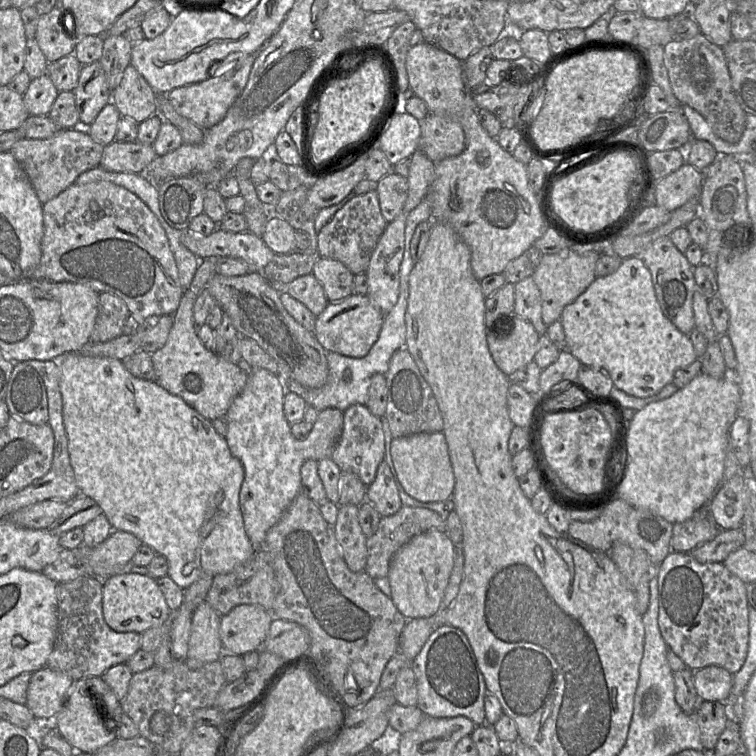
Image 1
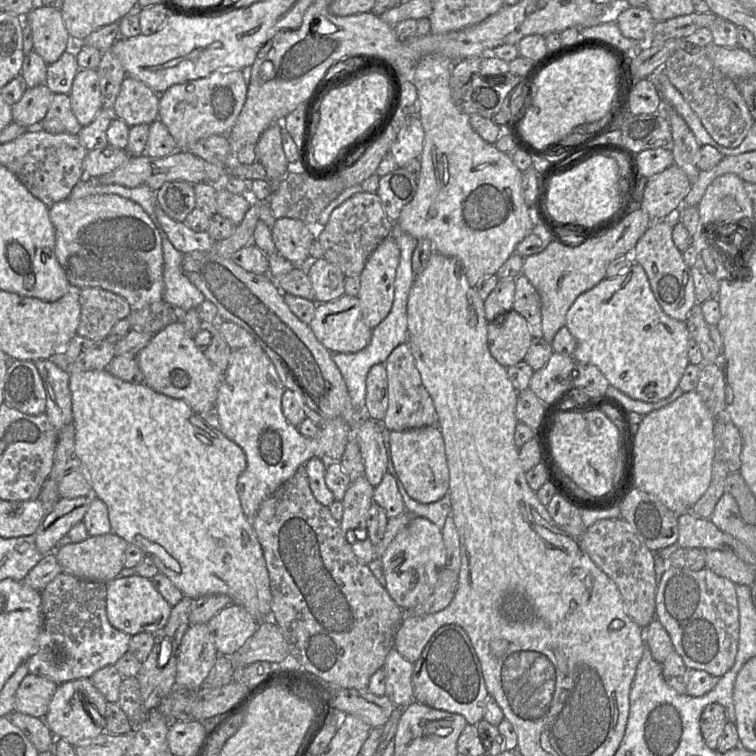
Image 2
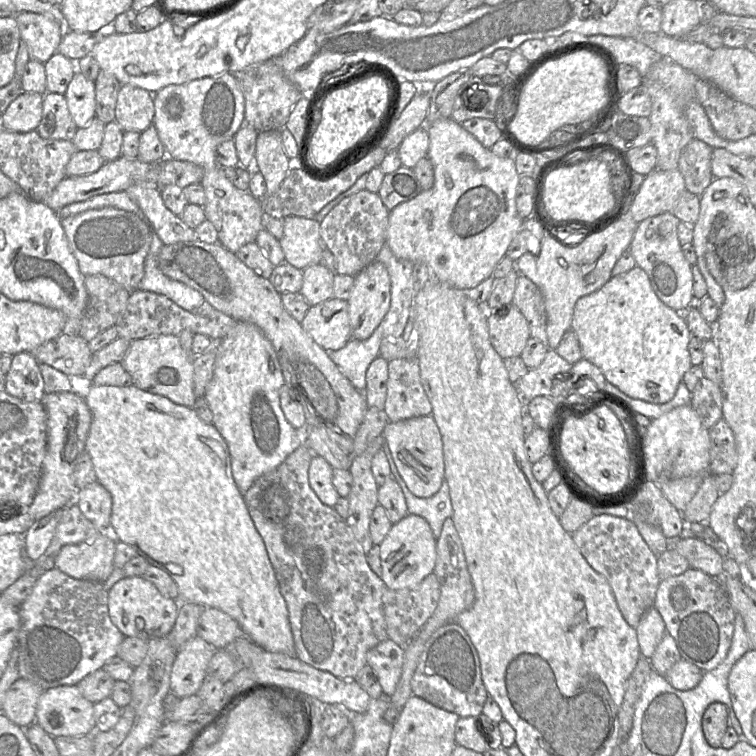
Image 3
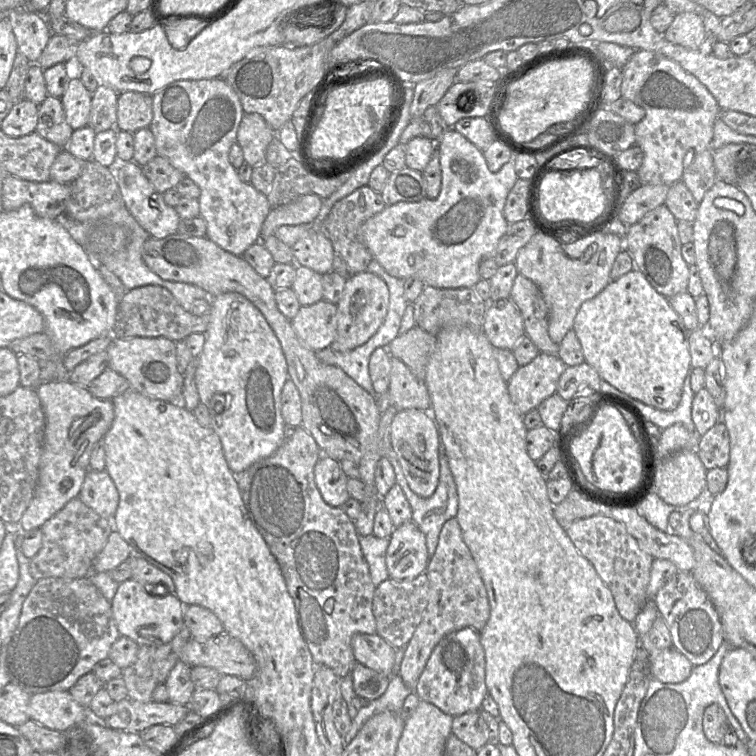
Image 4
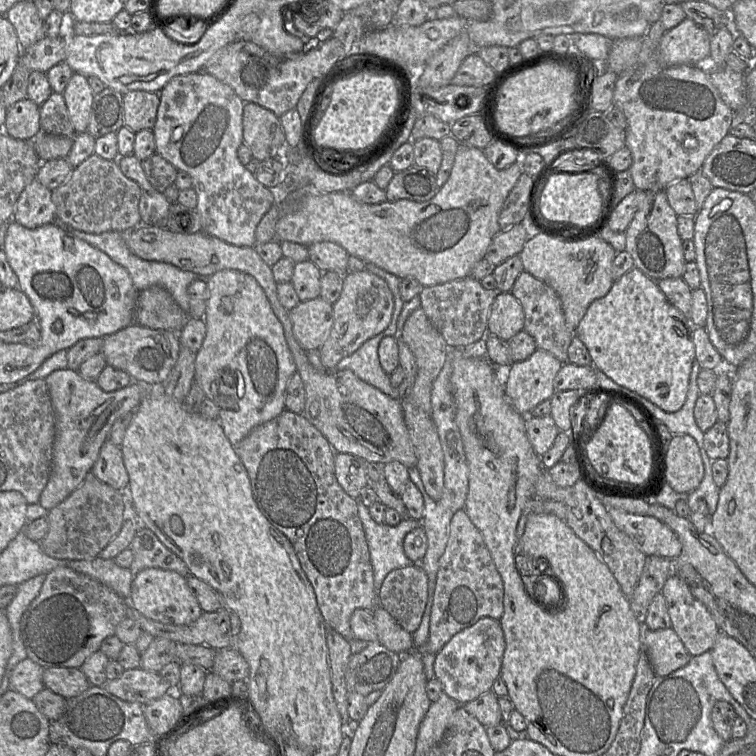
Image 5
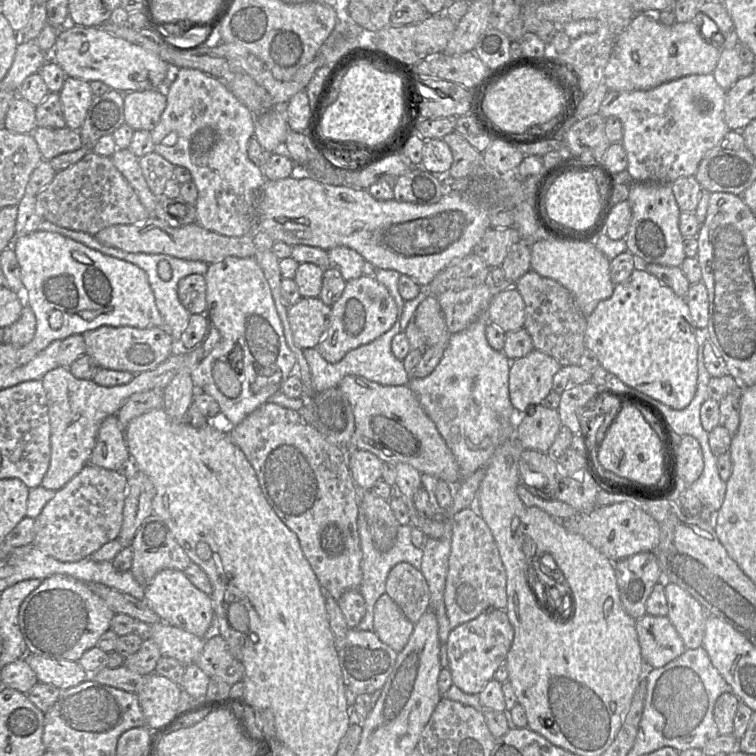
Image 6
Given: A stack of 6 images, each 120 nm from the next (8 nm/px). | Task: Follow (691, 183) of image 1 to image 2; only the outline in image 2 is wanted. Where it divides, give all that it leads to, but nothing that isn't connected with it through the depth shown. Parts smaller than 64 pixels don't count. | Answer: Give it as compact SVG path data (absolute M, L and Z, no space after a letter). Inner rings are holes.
M675 164L648 178L641 208L652 220L679 221L679 210L688 194L691 182Z

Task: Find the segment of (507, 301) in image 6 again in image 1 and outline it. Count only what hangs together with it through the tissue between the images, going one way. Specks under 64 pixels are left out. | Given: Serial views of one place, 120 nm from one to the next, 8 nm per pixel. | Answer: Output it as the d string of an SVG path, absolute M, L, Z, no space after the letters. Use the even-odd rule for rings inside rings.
M509 314L497 319L492 328L486 327L486 338L494 362L510 376L534 361L540 334L531 322Z

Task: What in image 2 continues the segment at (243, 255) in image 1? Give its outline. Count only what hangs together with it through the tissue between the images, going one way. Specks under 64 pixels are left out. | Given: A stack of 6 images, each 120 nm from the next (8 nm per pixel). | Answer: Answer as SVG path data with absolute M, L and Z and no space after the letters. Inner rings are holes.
M156 205L156 216L166 232L172 245L181 253L192 251L209 251L213 247L214 240L206 232L195 232L185 222L178 222L171 219Z

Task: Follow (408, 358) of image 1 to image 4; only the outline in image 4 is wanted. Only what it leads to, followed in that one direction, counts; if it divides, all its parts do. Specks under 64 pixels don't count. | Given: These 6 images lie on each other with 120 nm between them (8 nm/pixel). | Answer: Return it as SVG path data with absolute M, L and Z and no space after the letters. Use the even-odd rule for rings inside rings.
M391 357L389 383L390 404L397 411L419 409L430 411L431 399L425 382L418 379L400 359Z

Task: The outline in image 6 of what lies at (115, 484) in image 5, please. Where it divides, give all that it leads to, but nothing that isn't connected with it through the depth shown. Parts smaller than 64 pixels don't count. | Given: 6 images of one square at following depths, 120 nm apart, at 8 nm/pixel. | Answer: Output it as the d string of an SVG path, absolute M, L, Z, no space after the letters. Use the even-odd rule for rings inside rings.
M116 414L108 416L98 430L89 464L112 471L123 469L130 456L124 430Z

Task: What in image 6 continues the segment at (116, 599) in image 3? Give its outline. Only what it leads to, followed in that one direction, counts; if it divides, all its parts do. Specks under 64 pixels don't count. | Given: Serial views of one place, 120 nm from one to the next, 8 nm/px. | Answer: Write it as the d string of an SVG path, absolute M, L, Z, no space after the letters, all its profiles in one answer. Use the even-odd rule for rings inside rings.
M165 569L158 572L144 590L144 601L163 622L198 637L206 638L212 632L213 609L209 595L196 588L183 571Z

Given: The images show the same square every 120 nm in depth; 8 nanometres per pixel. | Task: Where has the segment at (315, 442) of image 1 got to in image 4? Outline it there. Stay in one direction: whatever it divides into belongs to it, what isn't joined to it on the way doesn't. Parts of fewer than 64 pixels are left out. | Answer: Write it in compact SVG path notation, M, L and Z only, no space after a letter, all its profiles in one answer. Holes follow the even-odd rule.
M227 292L213 297L211 298L211 307L209 309L209 313L210 320L207 331L205 332L206 341L204 343L201 354L199 357L197 357L196 386L200 398L200 403L204 404L213 416L212 428L216 431L221 440L226 461L231 471L236 475L245 471L254 463L272 455L285 440L288 432L288 426L286 425L281 413L281 392L285 382L289 378L287 362L281 348L281 344L273 329L270 327L260 310L245 296L237 292ZM218 393L225 395L226 399L230 400L228 408L222 412L215 412L214 396Z

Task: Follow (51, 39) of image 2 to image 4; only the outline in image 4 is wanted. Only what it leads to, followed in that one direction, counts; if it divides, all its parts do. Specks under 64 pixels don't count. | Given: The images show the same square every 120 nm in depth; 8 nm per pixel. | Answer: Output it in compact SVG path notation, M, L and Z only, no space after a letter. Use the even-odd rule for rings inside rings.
M12 9L7 11L7 19L16 37L18 51L31 63L37 63L52 35L45 17L33 9Z

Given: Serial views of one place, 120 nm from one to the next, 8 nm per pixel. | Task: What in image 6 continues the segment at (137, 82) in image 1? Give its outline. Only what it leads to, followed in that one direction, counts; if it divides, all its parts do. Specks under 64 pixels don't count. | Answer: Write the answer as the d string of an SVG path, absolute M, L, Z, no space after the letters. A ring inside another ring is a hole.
M163 90L128 92L124 93L123 99L125 123L135 131L152 131L167 104Z

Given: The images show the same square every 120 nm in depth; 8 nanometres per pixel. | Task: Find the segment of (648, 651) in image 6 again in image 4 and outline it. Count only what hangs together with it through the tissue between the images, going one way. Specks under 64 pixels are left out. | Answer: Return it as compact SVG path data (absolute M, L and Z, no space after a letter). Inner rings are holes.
M674 647L650 657L652 676L664 683L680 683L692 672L692 663Z

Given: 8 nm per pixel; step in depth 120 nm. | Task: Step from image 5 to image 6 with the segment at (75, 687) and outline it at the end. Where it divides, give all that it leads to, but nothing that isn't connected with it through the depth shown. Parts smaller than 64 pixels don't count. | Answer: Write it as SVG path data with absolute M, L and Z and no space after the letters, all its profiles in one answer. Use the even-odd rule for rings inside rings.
M29 652L23 659L35 673L38 682L51 684L61 690L74 687L89 678L77 661L46 658Z

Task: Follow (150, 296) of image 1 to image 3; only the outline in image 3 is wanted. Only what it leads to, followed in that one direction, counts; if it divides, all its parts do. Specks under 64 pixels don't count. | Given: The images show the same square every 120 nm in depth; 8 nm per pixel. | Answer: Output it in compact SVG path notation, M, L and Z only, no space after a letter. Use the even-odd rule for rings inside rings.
M114 207L87 210L61 219L70 250L85 276L103 275L128 292L138 290L152 243L152 228L134 213Z

